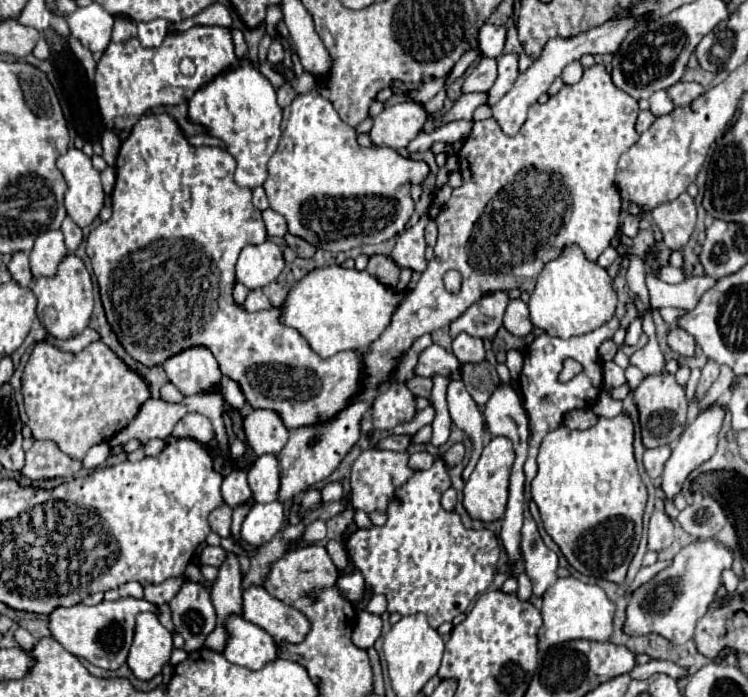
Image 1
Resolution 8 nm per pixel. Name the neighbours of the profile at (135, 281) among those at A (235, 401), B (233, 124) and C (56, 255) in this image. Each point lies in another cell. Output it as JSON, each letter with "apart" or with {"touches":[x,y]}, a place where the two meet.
{"A":{"touches":[238,386]},"B":{"touches":[235,170]},"C":"apart"}

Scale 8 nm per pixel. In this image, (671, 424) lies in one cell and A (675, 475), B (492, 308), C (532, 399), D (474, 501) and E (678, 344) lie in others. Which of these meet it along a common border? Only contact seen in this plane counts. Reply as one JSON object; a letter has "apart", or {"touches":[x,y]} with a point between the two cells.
{"A":{"touches":[681,434]},"B":"apart","C":"apart","D":"apart","E":"apart"}

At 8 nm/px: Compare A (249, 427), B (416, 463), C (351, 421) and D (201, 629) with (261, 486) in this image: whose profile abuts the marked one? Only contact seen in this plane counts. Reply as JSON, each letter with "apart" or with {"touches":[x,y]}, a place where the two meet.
{"A":{"touches":[267,454]},"B":"apart","C":{"touches":[279,477]},"D":"apart"}

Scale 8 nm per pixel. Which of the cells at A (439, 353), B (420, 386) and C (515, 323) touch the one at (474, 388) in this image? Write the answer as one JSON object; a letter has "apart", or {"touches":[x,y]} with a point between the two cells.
{"A":{"touches":[460,372]},"B":"apart","C":"apart"}

